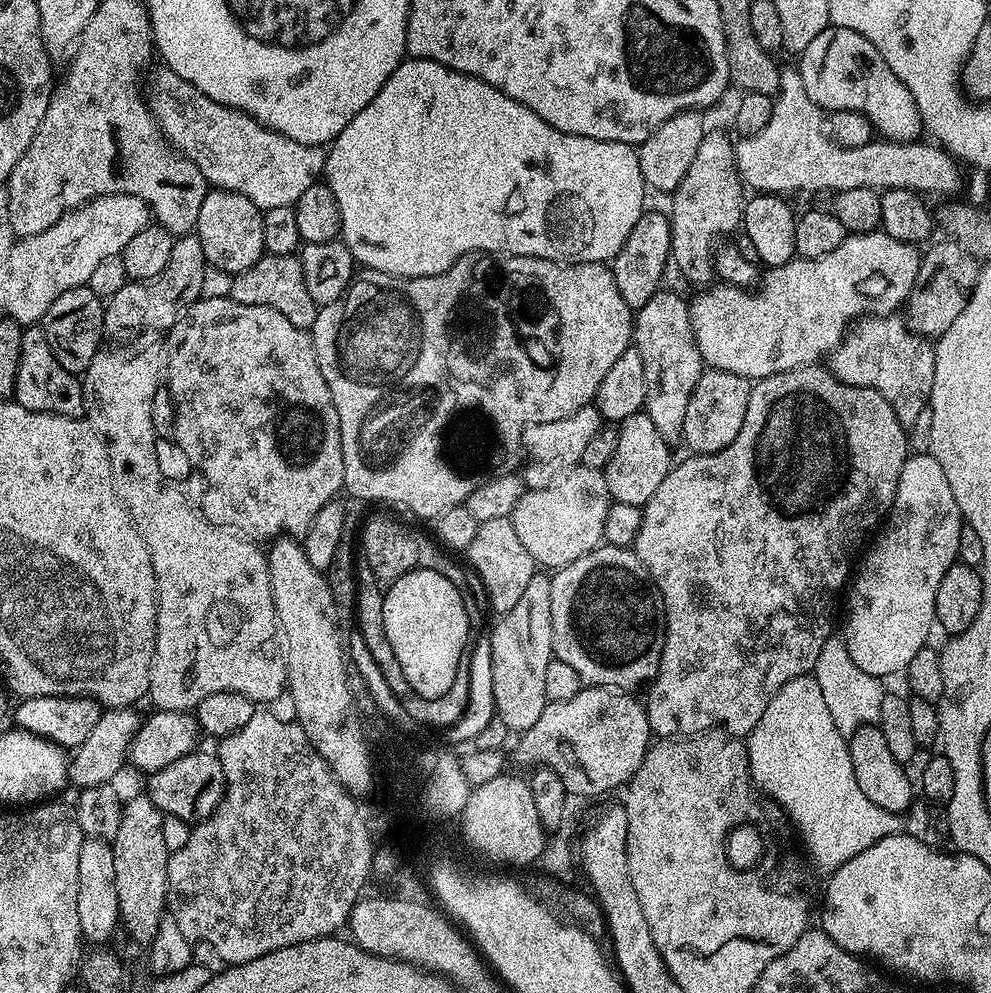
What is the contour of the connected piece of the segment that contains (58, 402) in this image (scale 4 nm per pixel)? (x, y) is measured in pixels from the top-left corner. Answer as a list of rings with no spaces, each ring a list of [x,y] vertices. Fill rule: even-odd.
[[[28,326],[19,333],[20,361],[14,389],[15,403],[31,412],[49,412],[55,416],[76,416],[85,407],[86,397],[79,375],[67,372],[58,362],[43,327]]]

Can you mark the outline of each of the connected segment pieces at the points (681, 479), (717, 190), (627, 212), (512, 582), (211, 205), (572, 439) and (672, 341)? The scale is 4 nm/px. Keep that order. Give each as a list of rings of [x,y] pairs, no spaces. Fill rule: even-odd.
[[[820,366],[792,368],[789,372],[779,372],[755,381],[748,413],[738,438],[734,438],[734,442],[730,442],[730,446],[721,452],[692,454],[689,455],[689,460],[684,460],[681,464],[673,463],[666,478],[662,478],[662,486],[658,486],[642,505],[640,525],[630,547],[660,594],[664,634],[660,665],[654,679],[647,685],[648,700],[644,704],[648,730],[653,737],[691,738],[713,730],[719,730],[732,738],[747,737],[754,730],[758,718],[762,718],[776,691],[794,678],[809,675],[817,667],[816,659],[832,632],[832,607],[836,604],[836,595],[839,594],[840,587],[842,592],[850,580],[848,563],[852,560],[852,548],[859,546],[860,539],[879,520],[881,523],[886,509],[891,505],[892,495],[896,493],[898,474],[910,455],[905,425],[898,422],[894,410],[880,392],[873,388],[842,384],[829,371],[824,369],[823,372],[816,367]]]
[[[706,134],[706,146],[702,152],[697,152],[698,158],[694,158],[694,166],[689,166],[689,169],[686,170],[684,177],[680,182],[678,182],[676,189],[672,191],[670,194],[670,200],[672,200],[672,212],[670,211],[670,223],[672,226],[672,251],[670,253],[670,260],[673,265],[677,264],[680,267],[680,272],[682,275],[685,276],[688,280],[693,280],[694,283],[700,284],[696,286],[704,286],[708,279],[713,279],[714,273],[712,271],[712,261],[710,259],[713,251],[714,251],[714,243],[712,244],[712,239],[715,238],[719,232],[732,232],[741,227],[742,224],[742,217],[744,214],[744,205],[745,204],[738,204],[738,190],[746,190],[745,185],[742,183],[740,174],[730,174],[730,168],[728,168],[728,152],[730,150],[726,150],[726,148],[733,148],[734,146],[722,146],[720,148],[720,142],[714,142],[711,140],[708,135]]]
[[[404,58],[397,64],[396,69],[392,71],[390,78],[386,78],[382,90],[378,90],[378,94],[374,94],[372,101],[370,101],[361,112],[354,114],[352,121],[336,135],[336,139],[332,141],[324,157],[322,176],[340,207],[342,242],[352,252],[353,261],[355,261],[357,265],[365,264],[365,269],[373,272],[384,272],[388,276],[397,278],[411,278],[413,276],[437,276],[438,274],[442,274],[454,261],[460,259],[461,256],[469,254],[533,256],[534,258],[542,258],[543,260],[556,260],[560,264],[598,264],[611,261],[612,257],[616,256],[617,250],[624,244],[625,238],[628,236],[630,230],[633,229],[634,222],[638,222],[638,218],[646,208],[646,205],[644,205],[646,185],[640,173],[640,168],[637,166],[636,154],[637,149],[630,144],[619,144],[618,142],[610,142],[609,140],[595,140],[594,138],[586,138],[585,136],[575,136],[574,134],[560,132],[554,126],[547,124],[542,118],[538,118],[538,114],[534,114],[534,110],[530,110],[524,104],[519,104],[514,98],[502,94],[494,86],[490,86],[478,78],[467,76],[461,72],[455,72],[452,68],[447,68],[446,65],[439,64],[433,60]]]
[[[490,518],[489,520],[481,520],[476,525],[476,533],[474,534],[474,540],[470,542],[468,548],[466,549],[466,557],[470,563],[471,571],[474,573],[474,576],[481,580],[481,584],[484,587],[484,595],[486,597],[487,603],[490,605],[492,603],[492,608],[496,611],[496,614],[503,614],[509,612],[511,608],[518,602],[518,598],[522,598],[522,594],[526,590],[526,586],[530,586],[530,578],[537,575],[538,565],[535,560],[533,560],[530,550],[526,550],[526,546],[522,546],[522,542],[519,541],[518,536],[514,534],[512,523],[509,519],[506,518]]]
[[[210,190],[202,198],[194,235],[200,239],[205,261],[218,271],[235,274],[254,266],[265,255],[262,242],[262,210],[237,192]]]
[[[592,406],[579,408],[566,418],[558,418],[558,422],[538,422],[528,425],[520,433],[518,441],[519,447],[524,447],[524,452],[528,455],[524,472],[522,471],[523,483],[528,488],[543,488],[565,470],[577,467],[586,448],[586,442],[601,431],[600,427],[602,427],[600,413]]]
[[[657,290],[635,313],[632,329],[634,351],[640,356],[644,375],[644,415],[658,426],[683,425],[686,406],[702,371],[702,361],[692,341],[688,305],[676,292]]]

